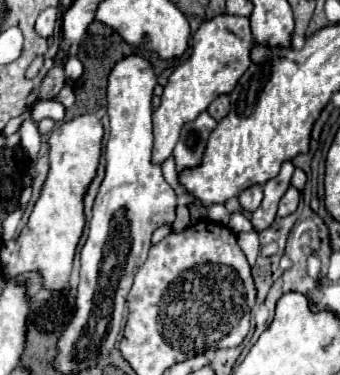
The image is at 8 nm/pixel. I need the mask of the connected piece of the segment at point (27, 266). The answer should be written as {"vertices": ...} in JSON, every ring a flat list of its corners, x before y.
{"vertices":[[81,114,69,122,63,122,49,136,49,176,39,200,33,206,29,222,17,238,17,272,23,274,39,270,43,274,43,284,49,290,61,290,69,280,73,254,85,226,83,194,95,176,101,156,101,140,103,126,95,114]]}

